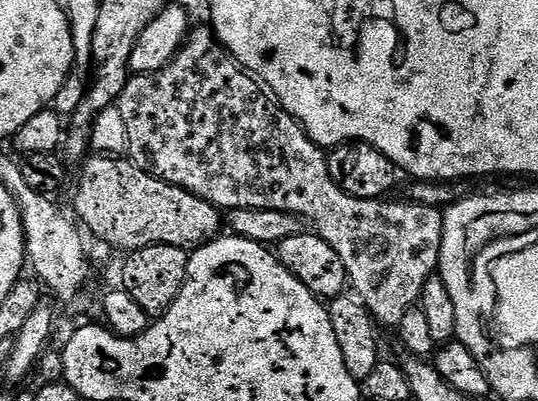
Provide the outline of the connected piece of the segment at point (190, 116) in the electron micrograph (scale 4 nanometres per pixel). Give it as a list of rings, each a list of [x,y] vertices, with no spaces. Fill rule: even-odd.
[[[205,26],[205,28],[194,27],[188,38],[185,39],[185,44],[178,50],[175,58],[167,67],[161,72],[142,72],[140,74],[134,75],[128,86],[125,88],[125,93],[121,95],[119,101],[119,107],[123,114],[123,118],[126,120],[127,134],[129,135],[128,144],[128,155],[132,157],[136,163],[152,170],[156,175],[160,176],[162,180],[166,180],[168,184],[174,184],[180,188],[187,189],[191,194],[195,194],[199,198],[203,198],[207,202],[211,202],[216,208],[222,210],[236,210],[238,208],[262,208],[263,210],[283,210],[284,212],[290,212],[296,216],[300,216],[303,220],[307,221],[315,229],[316,235],[321,236],[327,241],[331,246],[331,250],[335,250],[335,254],[339,254],[339,258],[343,262],[345,267],[345,272],[349,276],[349,284],[351,285],[352,291],[358,296],[362,296],[365,300],[365,305],[371,310],[374,320],[377,321],[378,325],[384,326],[385,324],[389,327],[389,330],[396,329],[399,322],[403,322],[403,314],[407,314],[407,310],[418,307],[421,295],[423,294],[423,286],[427,282],[427,278],[431,278],[438,271],[439,265],[441,263],[441,243],[443,242],[443,226],[445,225],[445,218],[440,208],[432,208],[426,204],[414,204],[412,202],[406,202],[406,204],[385,204],[389,202],[382,202],[381,200],[360,200],[355,198],[351,194],[347,194],[341,189],[339,185],[334,182],[329,173],[329,157],[327,155],[326,149],[319,147],[319,145],[310,138],[308,134],[305,133],[305,129],[302,128],[301,123],[296,120],[290,112],[282,106],[282,104],[277,100],[277,95],[271,90],[271,86],[262,84],[260,80],[251,72],[246,72],[244,68],[241,67],[240,62],[237,61],[234,56],[228,50],[219,43],[212,27]]]

